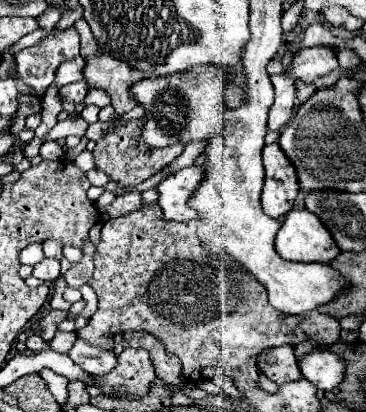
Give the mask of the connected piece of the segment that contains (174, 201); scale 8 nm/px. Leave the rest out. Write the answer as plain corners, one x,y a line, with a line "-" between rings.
188,166
168,176
156,190
160,192
160,208
164,210
164,220
188,222
198,218
198,212
188,206
192,192
198,188
200,180
204,180
204,168

